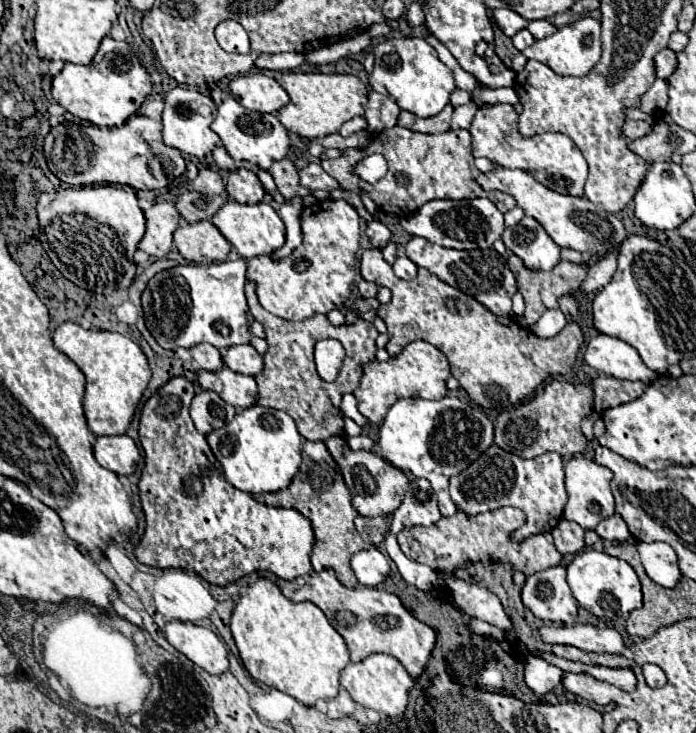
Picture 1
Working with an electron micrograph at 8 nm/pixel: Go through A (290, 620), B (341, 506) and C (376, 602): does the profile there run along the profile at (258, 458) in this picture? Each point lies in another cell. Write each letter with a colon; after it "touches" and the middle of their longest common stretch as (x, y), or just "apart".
A: apart
B: touches (292, 478)
C: apart

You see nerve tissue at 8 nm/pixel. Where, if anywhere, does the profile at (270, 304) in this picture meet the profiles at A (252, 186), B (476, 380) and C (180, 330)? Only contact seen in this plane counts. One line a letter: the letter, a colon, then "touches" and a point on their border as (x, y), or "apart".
A: apart
B: touches (358, 262)
C: touches (246, 270)

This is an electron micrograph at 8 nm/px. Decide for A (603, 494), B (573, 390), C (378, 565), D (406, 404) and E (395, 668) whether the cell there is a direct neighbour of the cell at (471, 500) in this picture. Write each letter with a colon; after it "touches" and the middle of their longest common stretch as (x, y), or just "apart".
A: touches (564, 487)
B: touches (525, 457)
C: apart
D: touches (460, 472)
E: apart

